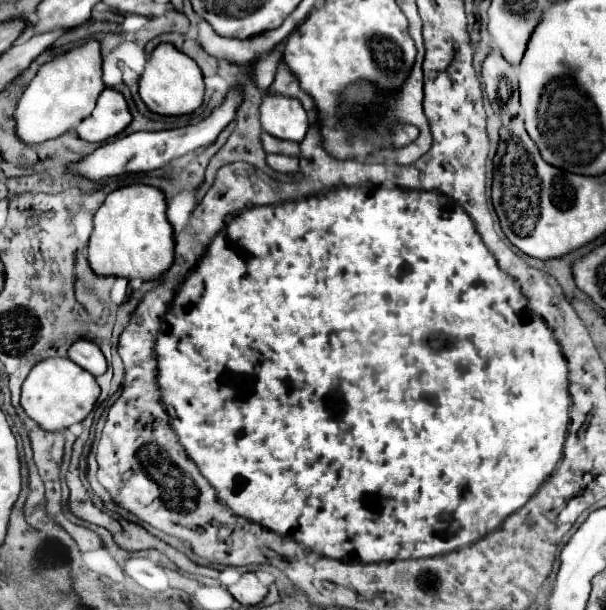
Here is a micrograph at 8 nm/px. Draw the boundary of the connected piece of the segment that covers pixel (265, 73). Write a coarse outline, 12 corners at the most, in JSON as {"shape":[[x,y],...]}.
{"shape":[[282,46],[254,66],[260,90],[274,82]]}

